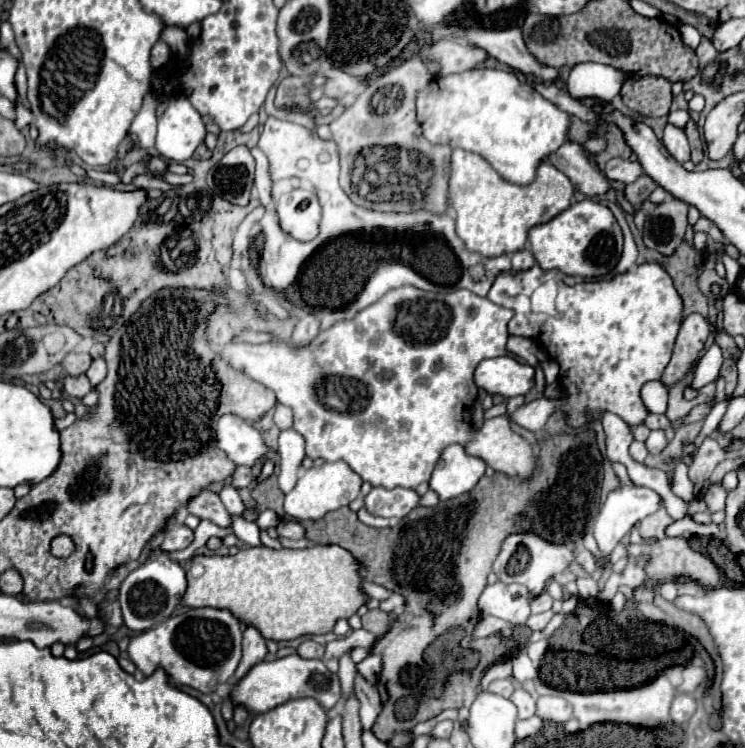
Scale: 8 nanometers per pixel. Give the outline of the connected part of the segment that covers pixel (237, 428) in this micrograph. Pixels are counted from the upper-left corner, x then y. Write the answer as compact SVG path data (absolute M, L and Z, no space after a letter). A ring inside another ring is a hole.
M223 415L219 419L217 445L235 465L253 467L259 461L273 461L279 467L279 453L265 445L263 435L241 417Z

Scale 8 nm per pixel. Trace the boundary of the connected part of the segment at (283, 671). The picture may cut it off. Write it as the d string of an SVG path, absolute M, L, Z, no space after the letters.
M289 655L275 661L261 661L249 669L243 679L237 679L229 691L229 699L233 707L245 707L249 715L259 715L263 711L271 711L273 707L299 699L299 697L313 697L325 709L331 709L341 699L341 687L335 673L325 667L321 659L303 659L299 655Z

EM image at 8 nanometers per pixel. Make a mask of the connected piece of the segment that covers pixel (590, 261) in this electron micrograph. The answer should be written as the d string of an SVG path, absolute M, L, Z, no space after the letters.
M583 199L555 215L551 221L535 225L529 231L529 245L541 269L559 269L565 275L589 279L603 277L615 269L623 251L623 235L609 207Z

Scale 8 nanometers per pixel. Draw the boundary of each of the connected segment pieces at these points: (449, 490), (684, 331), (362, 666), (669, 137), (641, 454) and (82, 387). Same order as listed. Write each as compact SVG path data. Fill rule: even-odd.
M449 445L429 479L429 487L441 501L453 499L471 491L485 475L485 467L483 459L467 455L463 445Z
M691 313L689 317L685 317L685 321L681 323L681 331L677 335L673 357L661 377L661 383L665 387L673 387L689 371L697 369L699 351L707 341L707 333L709 333L709 323L703 315Z
M369 654L363 661L357 664L358 671L371 683L377 682L381 672L381 657L376 654Z
M667 123L663 129L663 145L667 147L667 151L679 161L687 161L689 159L689 143L687 143L687 135L683 129L675 127L673 123Z
M633 440L629 448L629 453L635 461L643 463L648 455L648 450L644 442Z
M63 375L61 377L61 387L63 387L63 391L67 395L77 397L77 399L81 399L85 393L89 393L93 389L91 383L89 383L89 379L87 379L87 375L77 375L77 377Z

